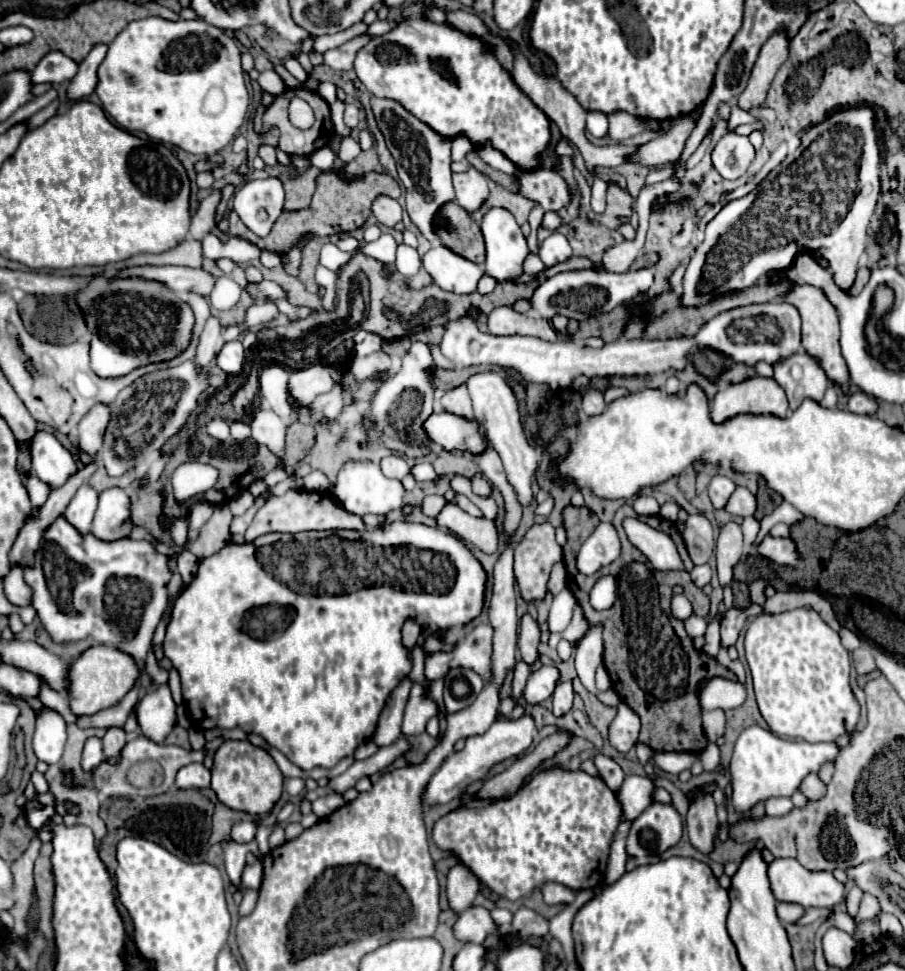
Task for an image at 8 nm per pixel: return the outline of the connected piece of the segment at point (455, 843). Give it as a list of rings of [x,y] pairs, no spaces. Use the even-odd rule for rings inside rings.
[[[549,769],[535,775],[521,787],[521,791],[517,791],[517,795],[513,795],[513,799],[501,799],[501,803],[481,807],[481,811],[469,811],[469,803],[473,801],[467,799],[461,809],[441,817],[433,829],[433,839],[441,849],[455,851],[461,863],[465,863],[481,883],[501,897],[511,901],[527,897],[545,881],[555,881],[575,891],[593,889],[603,881],[609,847],[623,819],[623,809],[617,793],[607,787],[601,775]]]

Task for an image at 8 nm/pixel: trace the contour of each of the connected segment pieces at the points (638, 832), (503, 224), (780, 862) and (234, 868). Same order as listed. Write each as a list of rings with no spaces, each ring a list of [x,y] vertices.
[[[653,803],[633,823],[627,835],[627,855],[661,855],[677,845],[683,835],[683,821],[673,805]]]
[[[495,207],[483,217],[481,229],[487,245],[485,273],[497,283],[515,283],[523,275],[523,263],[529,255],[517,221],[509,211]]]
[[[775,859],[767,869],[771,893],[777,901],[789,901],[803,907],[835,907],[845,903],[845,885],[839,883],[829,871],[805,871],[797,859]]]
[[[223,843],[223,851],[225,851],[225,871],[229,875],[229,881],[235,887],[241,887],[241,875],[245,869],[245,855],[249,851],[253,851],[257,855],[257,847],[255,845],[239,845],[239,843]]]

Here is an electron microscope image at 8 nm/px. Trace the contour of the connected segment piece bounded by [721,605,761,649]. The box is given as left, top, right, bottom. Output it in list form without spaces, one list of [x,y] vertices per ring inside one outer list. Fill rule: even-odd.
[[[751,605],[749,609],[735,609],[735,607],[729,609],[723,617],[723,623],[721,623],[721,647],[727,649],[727,647],[735,645],[745,619],[749,615],[757,615],[757,613],[761,613],[759,605]]]

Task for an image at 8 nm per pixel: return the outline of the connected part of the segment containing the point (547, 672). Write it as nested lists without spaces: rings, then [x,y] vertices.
[[[543,665],[541,669],[537,669],[535,673],[531,673],[531,677],[527,679],[527,687],[525,687],[525,701],[527,703],[541,703],[545,699],[549,699],[559,683],[559,669],[555,665]]]

